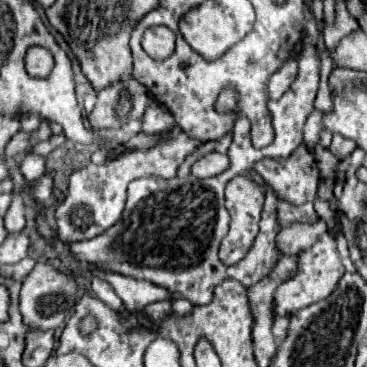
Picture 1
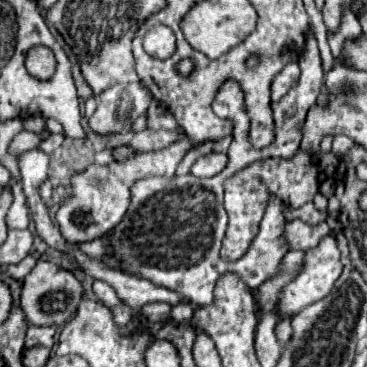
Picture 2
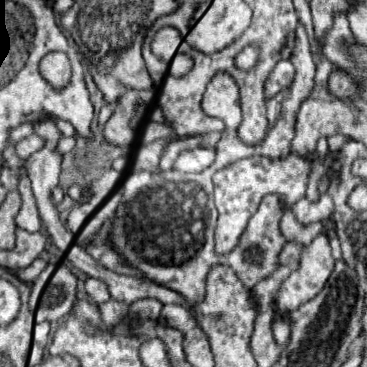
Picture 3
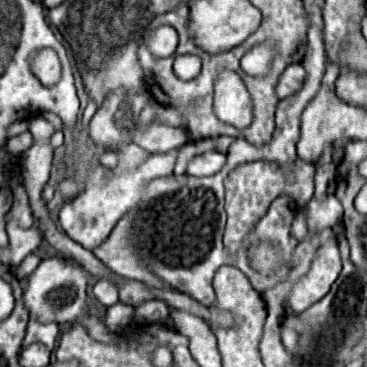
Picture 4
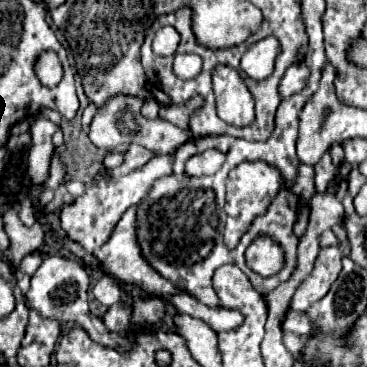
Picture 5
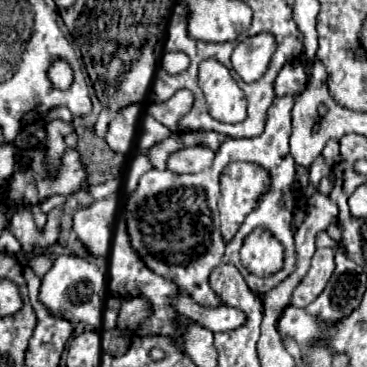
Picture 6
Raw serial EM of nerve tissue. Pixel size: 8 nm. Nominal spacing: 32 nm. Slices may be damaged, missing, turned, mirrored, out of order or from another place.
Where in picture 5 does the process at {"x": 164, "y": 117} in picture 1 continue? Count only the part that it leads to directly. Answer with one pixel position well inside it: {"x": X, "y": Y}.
{"x": 177, "y": 116}

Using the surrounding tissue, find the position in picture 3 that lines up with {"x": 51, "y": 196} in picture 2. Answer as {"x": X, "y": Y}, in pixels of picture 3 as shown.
{"x": 61, "y": 200}

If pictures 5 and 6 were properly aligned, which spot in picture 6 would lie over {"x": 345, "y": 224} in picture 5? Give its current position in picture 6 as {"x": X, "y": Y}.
{"x": 339, "y": 223}

